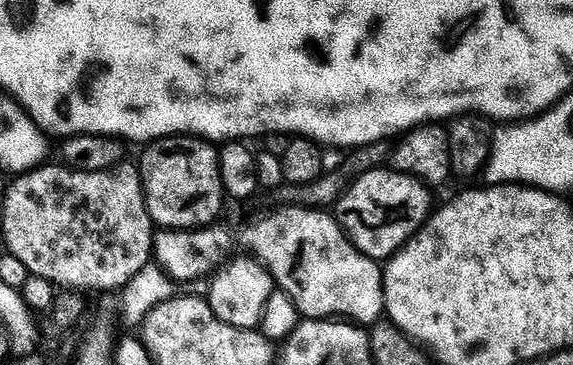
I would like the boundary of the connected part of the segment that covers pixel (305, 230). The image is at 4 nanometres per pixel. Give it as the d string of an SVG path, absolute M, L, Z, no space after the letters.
M280 209L246 226L240 241L293 301L301 318L347 319L371 327L385 316L381 266L354 247L331 212Z

